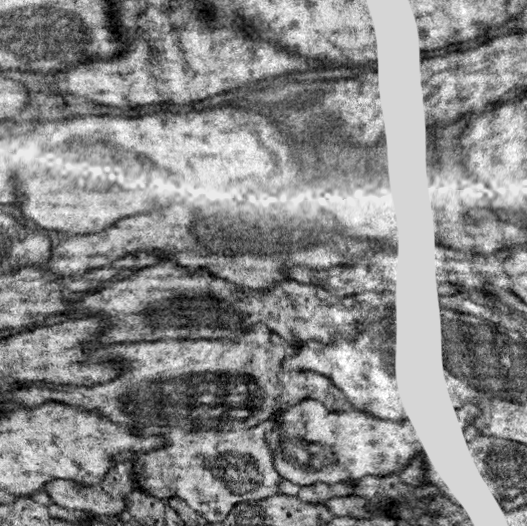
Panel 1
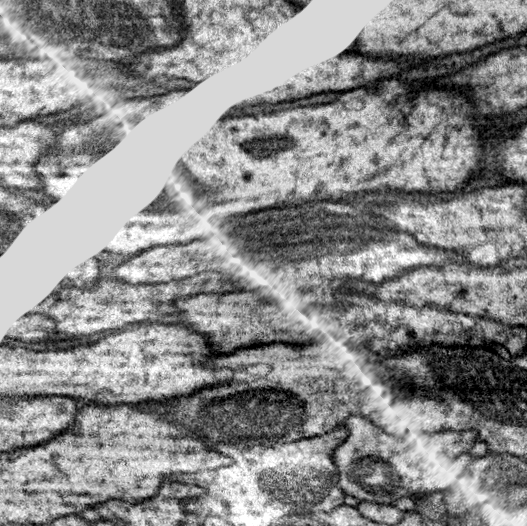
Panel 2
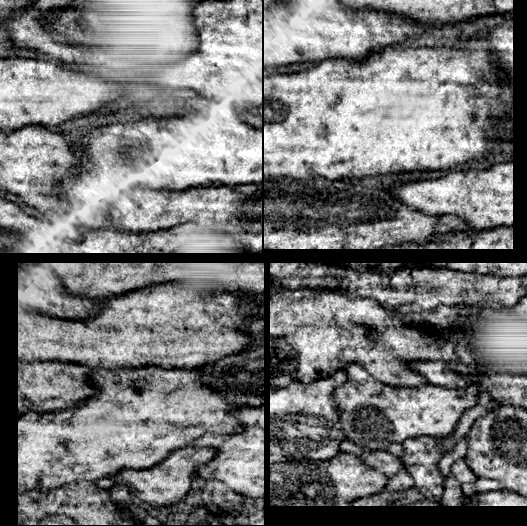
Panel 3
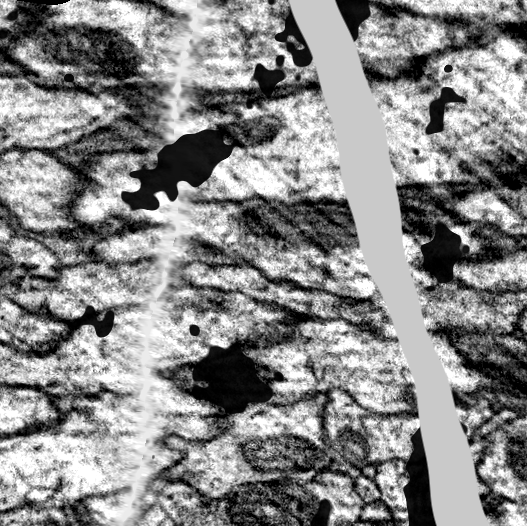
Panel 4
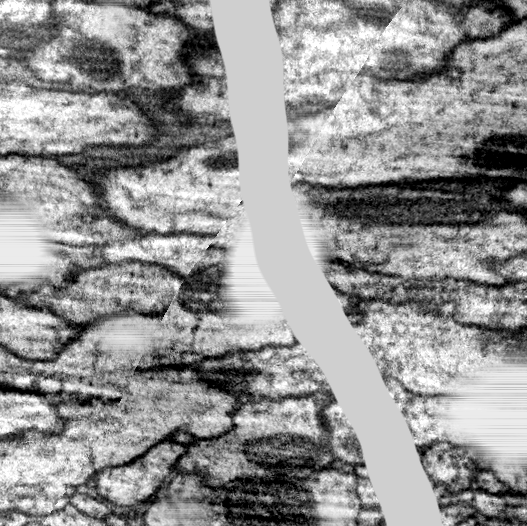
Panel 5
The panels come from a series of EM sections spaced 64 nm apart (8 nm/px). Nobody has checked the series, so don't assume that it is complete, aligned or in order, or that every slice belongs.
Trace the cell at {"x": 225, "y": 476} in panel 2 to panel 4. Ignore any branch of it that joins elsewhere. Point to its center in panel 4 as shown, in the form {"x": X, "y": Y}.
{"x": 268, "y": 443}

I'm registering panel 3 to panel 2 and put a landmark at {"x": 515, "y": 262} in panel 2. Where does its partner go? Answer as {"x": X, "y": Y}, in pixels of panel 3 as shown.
{"x": 498, "y": 226}

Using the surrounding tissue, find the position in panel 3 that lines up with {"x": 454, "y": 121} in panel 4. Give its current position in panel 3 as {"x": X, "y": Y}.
{"x": 429, "y": 113}

